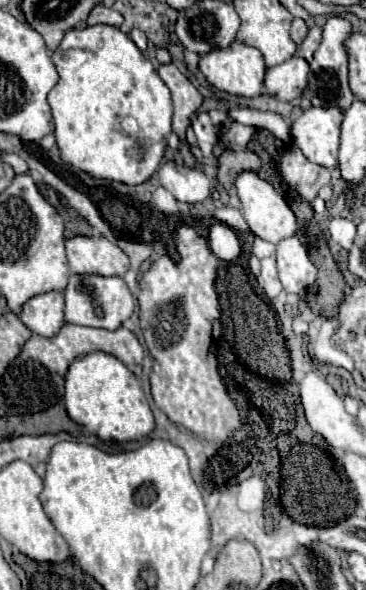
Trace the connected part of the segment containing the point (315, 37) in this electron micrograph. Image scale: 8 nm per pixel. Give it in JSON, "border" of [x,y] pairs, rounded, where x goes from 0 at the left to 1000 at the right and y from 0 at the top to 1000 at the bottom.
{"border":[[[850,47],[844,51],[844,58],[839,58],[839,64],[828,68],[820,76],[817,93],[820,97],[831,98],[839,105],[850,105],[855,100],[855,92],[861,85],[866,85],[866,78],[872,78],[872,71],[877,71],[877,47]]]}

